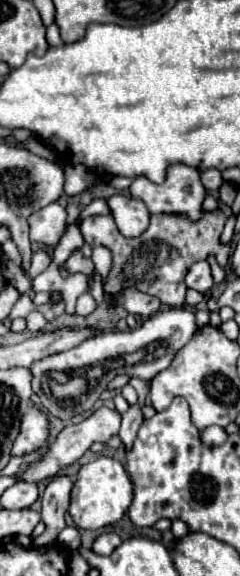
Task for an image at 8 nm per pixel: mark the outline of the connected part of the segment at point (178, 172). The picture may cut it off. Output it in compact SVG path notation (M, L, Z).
M175 164L169 168L167 180L163 184L155 184L155 182L147 180L145 176L139 176L133 180L129 190L131 190L131 196L145 202L145 206L151 214L181 214L181 216L187 216L191 222L197 222L203 218L203 200L207 196L207 190L201 184L197 168L185 166L185 164Z

